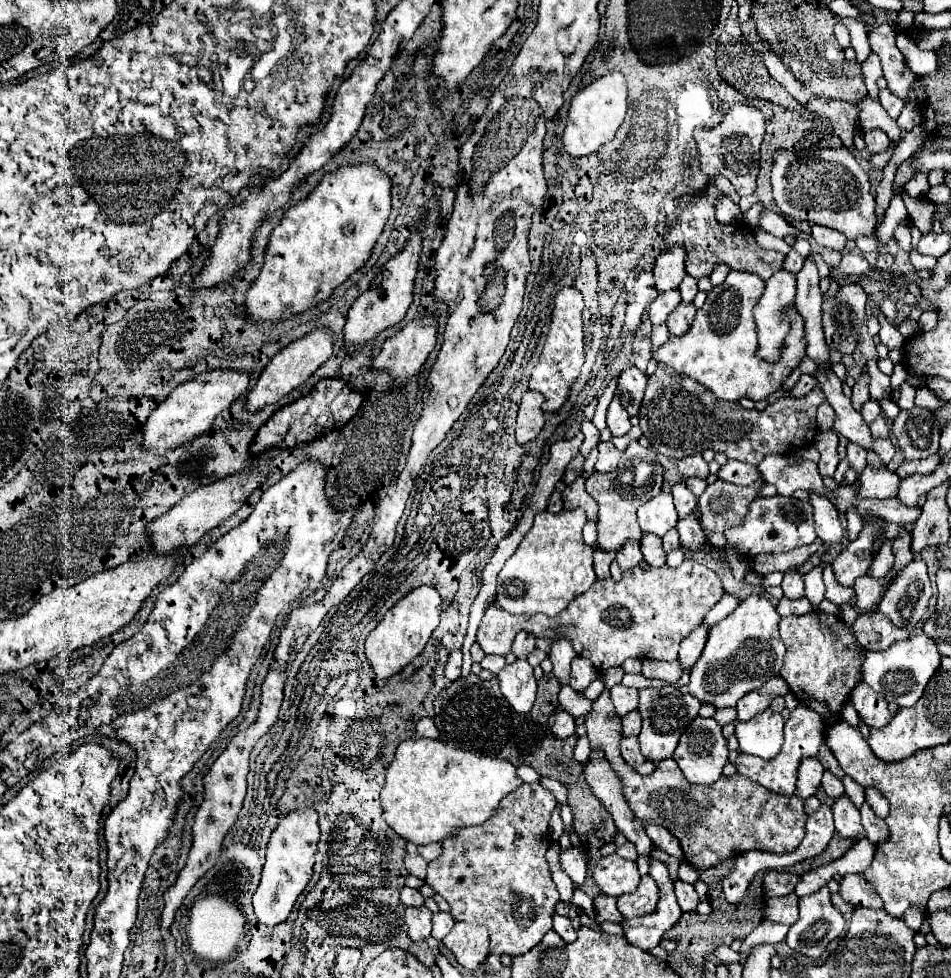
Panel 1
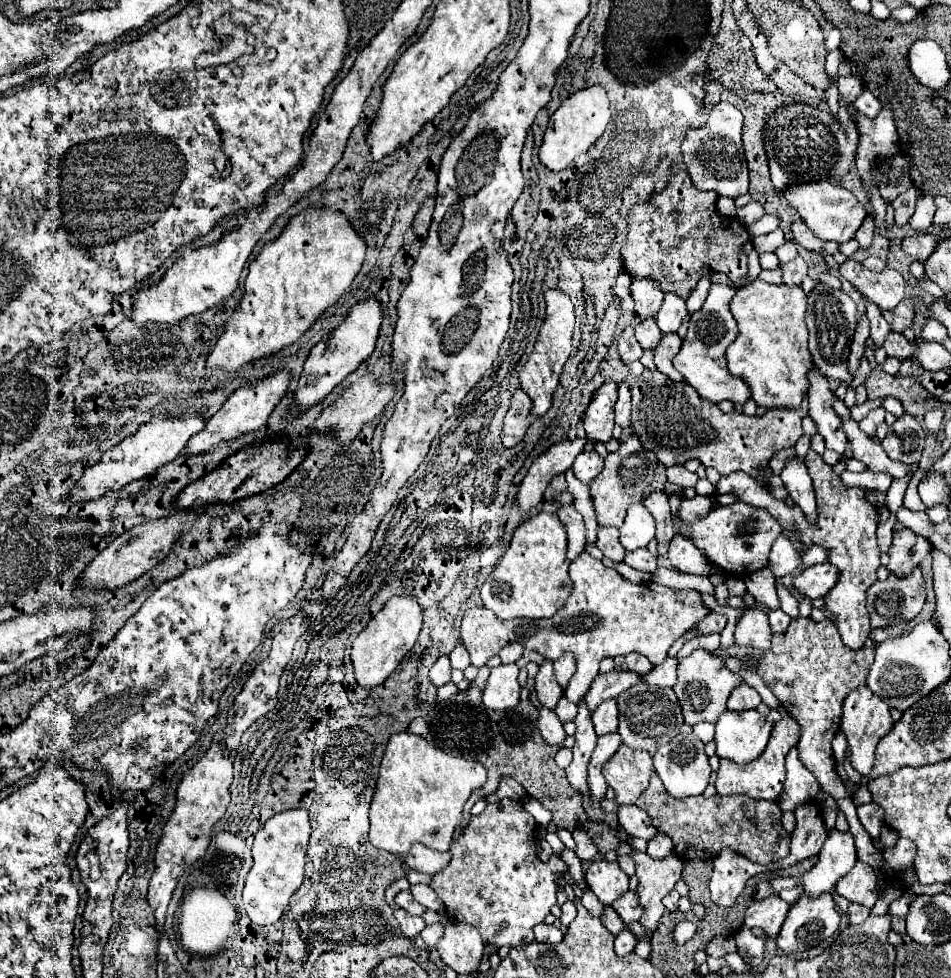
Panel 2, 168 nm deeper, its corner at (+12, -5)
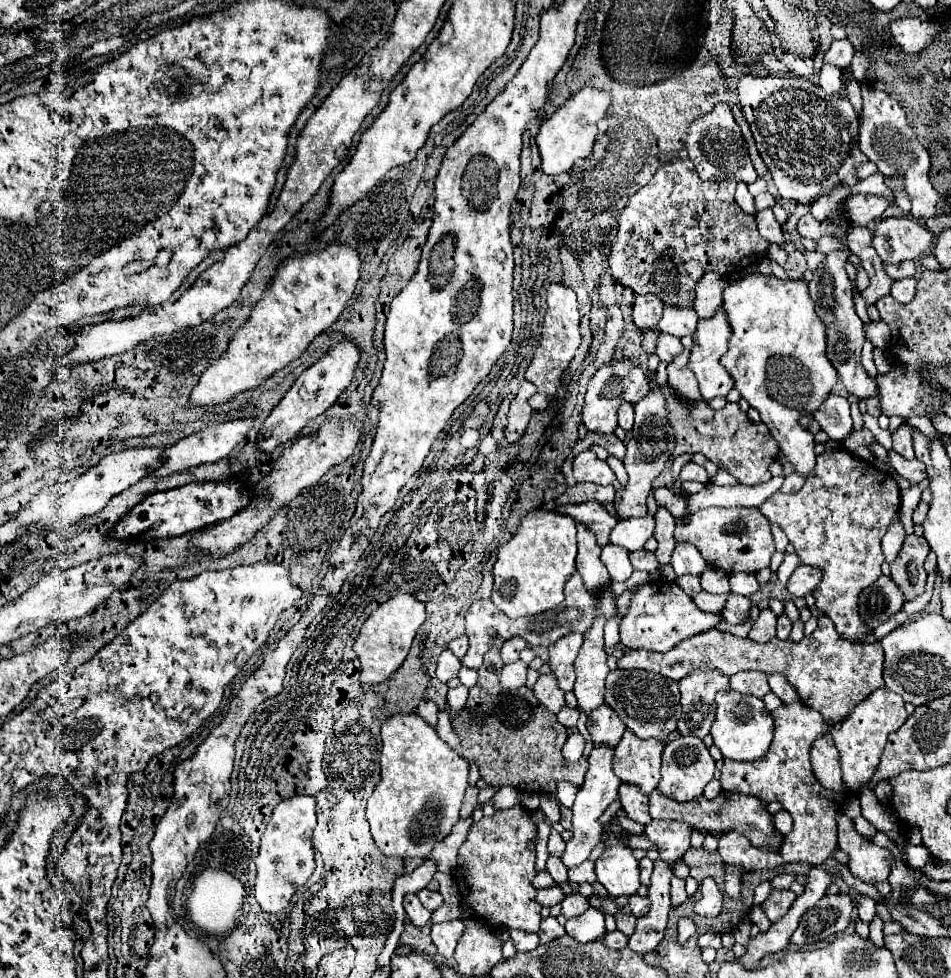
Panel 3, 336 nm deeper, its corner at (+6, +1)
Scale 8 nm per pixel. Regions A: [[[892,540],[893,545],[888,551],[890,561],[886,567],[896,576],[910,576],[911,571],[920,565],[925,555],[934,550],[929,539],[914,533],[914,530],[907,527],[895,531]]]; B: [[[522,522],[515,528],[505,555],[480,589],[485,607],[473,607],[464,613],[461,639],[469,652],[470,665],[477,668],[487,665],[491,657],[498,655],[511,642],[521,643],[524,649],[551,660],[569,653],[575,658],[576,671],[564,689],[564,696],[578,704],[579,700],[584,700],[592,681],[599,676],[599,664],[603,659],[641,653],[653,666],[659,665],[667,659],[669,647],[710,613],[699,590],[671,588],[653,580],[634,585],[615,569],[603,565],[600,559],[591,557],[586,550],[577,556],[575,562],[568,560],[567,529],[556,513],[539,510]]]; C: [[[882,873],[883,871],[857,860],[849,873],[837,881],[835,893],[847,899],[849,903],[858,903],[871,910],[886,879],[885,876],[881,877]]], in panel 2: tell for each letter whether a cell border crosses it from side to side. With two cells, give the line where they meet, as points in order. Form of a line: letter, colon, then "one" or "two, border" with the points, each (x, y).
A: one
B: two, border (571, 561), (568, 567), (570, 593), (565, 604), (550, 616), (504, 619), (484, 607)
C: one

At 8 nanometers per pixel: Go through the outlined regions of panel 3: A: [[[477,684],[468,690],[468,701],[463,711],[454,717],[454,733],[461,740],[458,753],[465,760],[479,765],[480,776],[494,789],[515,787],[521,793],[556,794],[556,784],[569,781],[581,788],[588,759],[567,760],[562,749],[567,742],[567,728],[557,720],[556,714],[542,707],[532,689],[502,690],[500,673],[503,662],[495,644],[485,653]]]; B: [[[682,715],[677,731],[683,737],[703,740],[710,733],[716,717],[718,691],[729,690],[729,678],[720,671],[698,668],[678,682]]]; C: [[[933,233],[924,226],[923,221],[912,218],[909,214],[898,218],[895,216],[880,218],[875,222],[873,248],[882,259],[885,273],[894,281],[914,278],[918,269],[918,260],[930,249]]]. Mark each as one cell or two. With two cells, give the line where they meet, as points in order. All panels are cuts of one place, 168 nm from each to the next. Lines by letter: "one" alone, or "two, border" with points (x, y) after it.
A: one
B: one
C: two, border (917, 260), (908, 259), (896, 264), (884, 264)

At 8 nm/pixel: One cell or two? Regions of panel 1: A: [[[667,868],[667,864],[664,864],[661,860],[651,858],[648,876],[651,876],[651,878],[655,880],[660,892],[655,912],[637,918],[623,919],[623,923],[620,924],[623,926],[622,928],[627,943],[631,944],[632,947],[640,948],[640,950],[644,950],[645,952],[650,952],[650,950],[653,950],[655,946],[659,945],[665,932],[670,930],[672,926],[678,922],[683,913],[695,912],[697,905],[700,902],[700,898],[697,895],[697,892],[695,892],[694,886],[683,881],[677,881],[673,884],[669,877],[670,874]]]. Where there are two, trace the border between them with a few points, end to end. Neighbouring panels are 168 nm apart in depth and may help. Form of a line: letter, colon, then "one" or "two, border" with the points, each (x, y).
A: two, border (674, 884), (673, 891), (676, 903), (684, 912)

